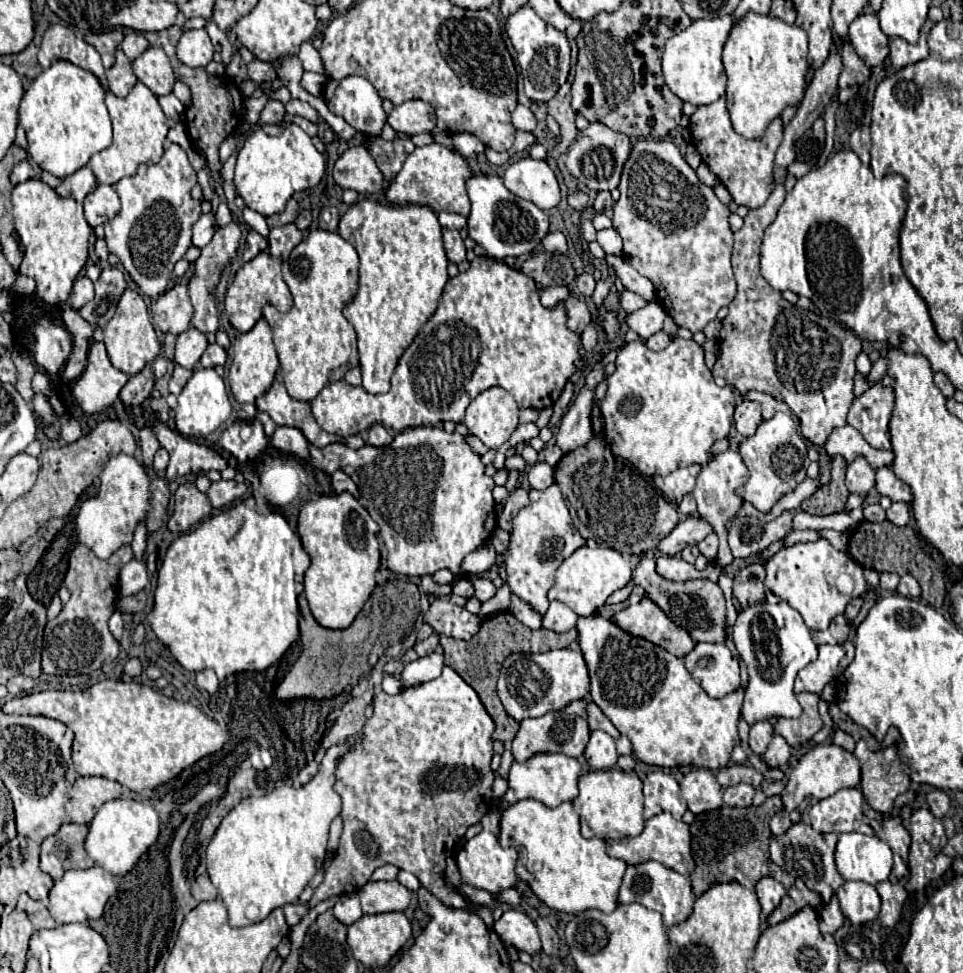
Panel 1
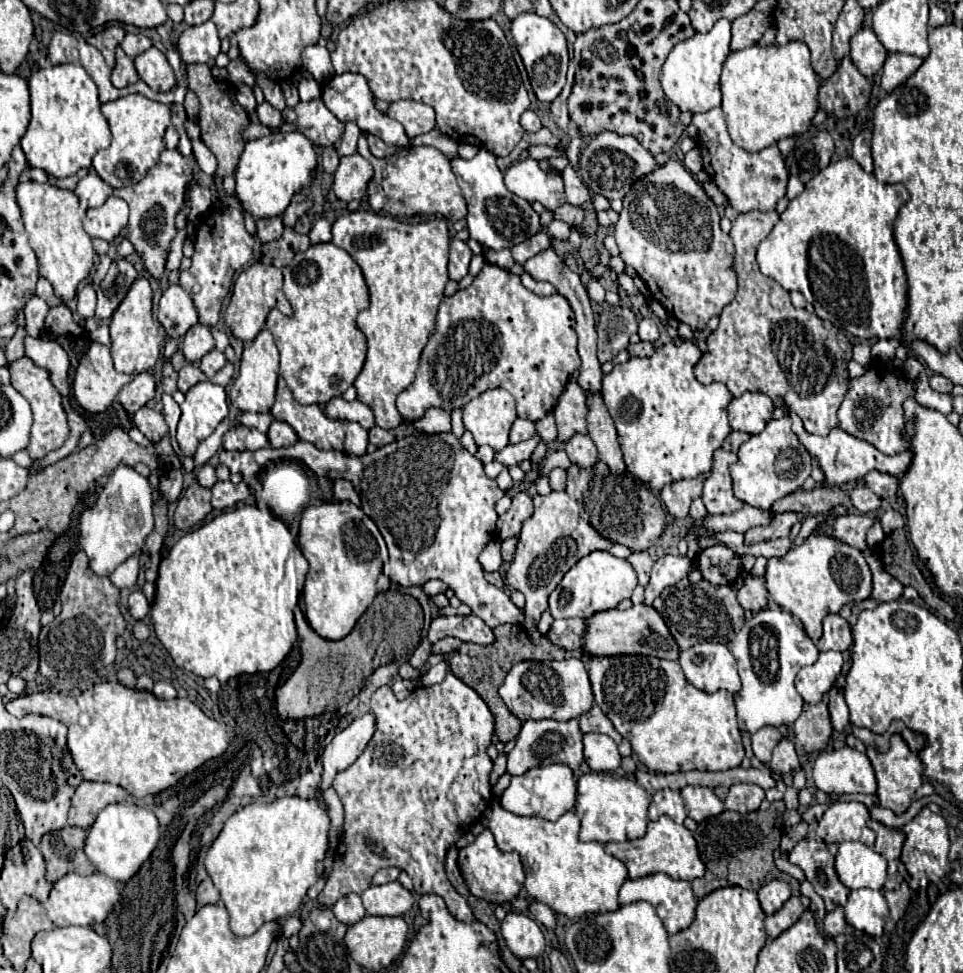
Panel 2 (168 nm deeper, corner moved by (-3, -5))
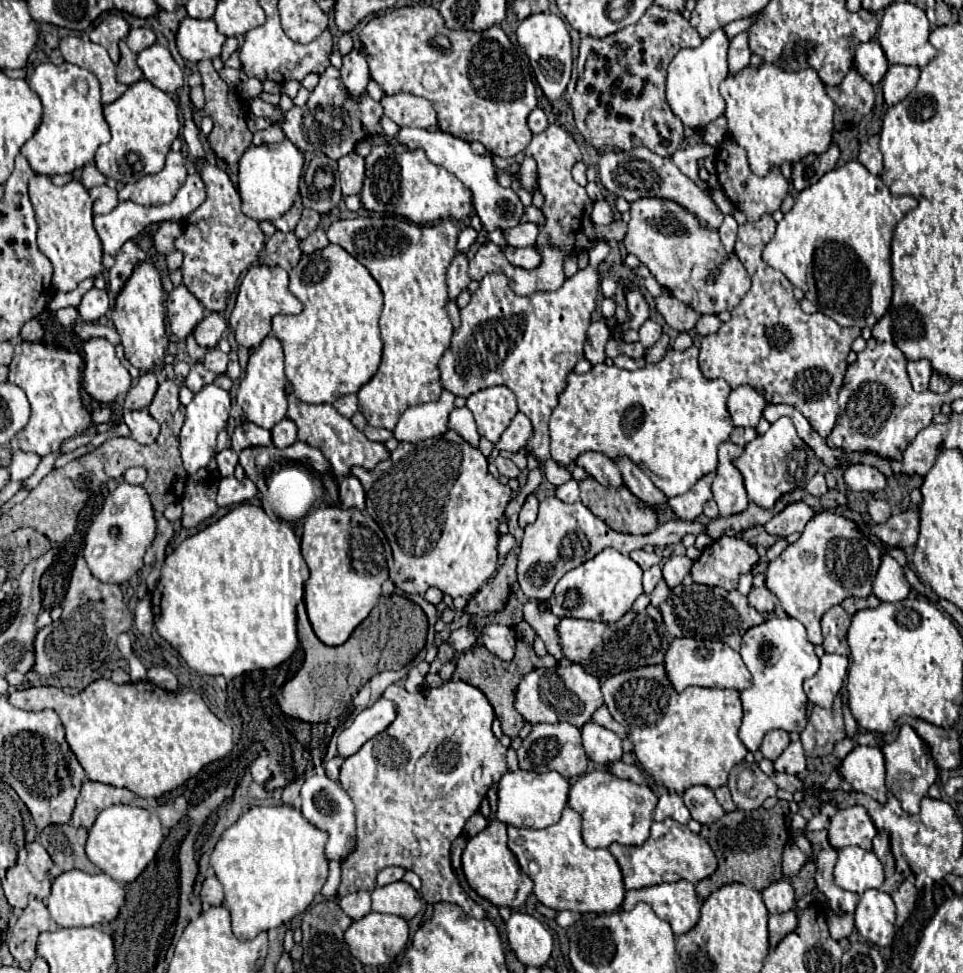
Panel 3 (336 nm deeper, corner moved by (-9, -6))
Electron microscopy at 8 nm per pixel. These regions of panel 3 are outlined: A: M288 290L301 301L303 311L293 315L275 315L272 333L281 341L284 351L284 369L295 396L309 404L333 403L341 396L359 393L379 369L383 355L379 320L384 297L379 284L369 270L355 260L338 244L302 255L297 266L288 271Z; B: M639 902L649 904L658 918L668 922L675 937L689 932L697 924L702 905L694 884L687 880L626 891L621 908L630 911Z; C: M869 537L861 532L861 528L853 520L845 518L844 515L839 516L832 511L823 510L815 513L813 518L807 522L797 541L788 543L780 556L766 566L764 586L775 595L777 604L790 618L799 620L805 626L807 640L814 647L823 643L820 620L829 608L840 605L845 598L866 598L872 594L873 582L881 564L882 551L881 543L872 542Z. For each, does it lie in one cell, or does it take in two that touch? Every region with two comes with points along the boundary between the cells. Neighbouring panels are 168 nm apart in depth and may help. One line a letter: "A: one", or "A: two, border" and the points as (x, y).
A: one
B: one
C: one

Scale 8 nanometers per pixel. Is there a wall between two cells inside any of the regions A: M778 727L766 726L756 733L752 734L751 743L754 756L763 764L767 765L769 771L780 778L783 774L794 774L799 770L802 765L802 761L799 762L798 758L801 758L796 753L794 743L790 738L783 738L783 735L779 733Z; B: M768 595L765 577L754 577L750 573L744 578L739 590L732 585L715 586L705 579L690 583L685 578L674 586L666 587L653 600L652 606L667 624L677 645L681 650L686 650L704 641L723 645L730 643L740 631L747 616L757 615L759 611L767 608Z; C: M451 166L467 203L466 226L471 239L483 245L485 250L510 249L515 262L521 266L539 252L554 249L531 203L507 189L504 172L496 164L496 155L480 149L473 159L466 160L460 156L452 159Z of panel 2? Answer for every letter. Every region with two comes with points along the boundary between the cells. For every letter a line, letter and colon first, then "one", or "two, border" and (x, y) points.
A: two, border (784, 738), (772, 749), (771, 758), (767, 765)
B: two, border (737, 590), (737, 602), (748, 615)
C: two, border (542, 230), (516, 243), (510, 249)

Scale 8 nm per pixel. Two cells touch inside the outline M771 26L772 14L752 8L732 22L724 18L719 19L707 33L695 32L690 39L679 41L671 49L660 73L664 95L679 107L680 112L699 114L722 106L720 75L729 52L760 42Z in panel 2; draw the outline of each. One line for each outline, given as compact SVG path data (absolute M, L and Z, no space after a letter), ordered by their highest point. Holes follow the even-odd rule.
M750 9L732 21L731 49L745 49L752 43L760 42L761 37L773 26L772 14Z
M719 19L707 33L695 32L690 39L676 43L671 49L660 73L660 83L664 95L668 97L680 112L693 114L706 113L722 106L720 75L731 49L732 22Z

